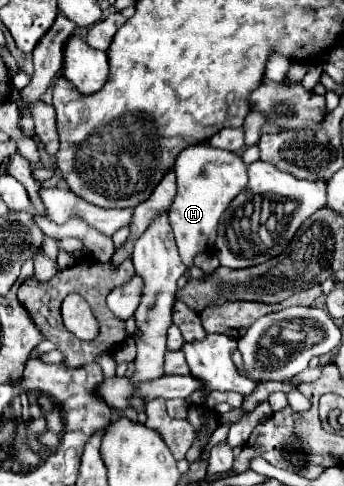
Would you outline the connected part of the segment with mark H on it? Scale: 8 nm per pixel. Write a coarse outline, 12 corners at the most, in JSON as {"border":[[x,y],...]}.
{"border":[[208,143],[178,155],[168,211],[182,263],[214,247],[246,187],[240,153]]}

